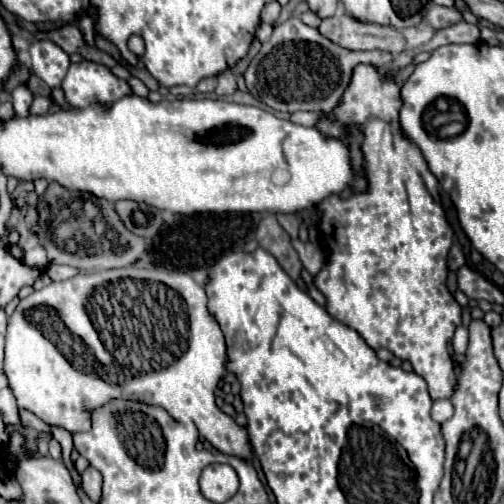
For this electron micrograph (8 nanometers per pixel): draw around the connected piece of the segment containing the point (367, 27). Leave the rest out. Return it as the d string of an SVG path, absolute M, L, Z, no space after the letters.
M341 8L335 16L321 20L319 34L347 50L383 50L393 54L405 50L401 30L381 28L379 24L361 24Z

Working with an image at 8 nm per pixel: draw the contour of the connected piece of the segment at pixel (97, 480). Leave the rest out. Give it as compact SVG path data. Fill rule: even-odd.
M87 466L85 472L81 472L81 482L83 482L83 490L85 494L97 502L99 496L101 496L101 474L93 468L93 466Z

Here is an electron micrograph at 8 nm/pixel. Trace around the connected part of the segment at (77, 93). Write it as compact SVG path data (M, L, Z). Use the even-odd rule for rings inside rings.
M89 60L71 64L61 88L65 90L67 108L87 108L91 102L111 104L121 96L133 94L129 84L113 76L107 66Z

